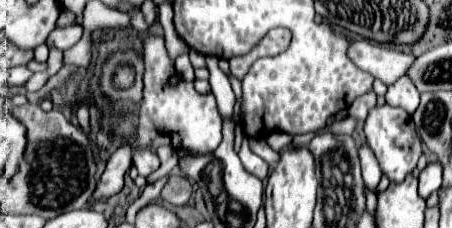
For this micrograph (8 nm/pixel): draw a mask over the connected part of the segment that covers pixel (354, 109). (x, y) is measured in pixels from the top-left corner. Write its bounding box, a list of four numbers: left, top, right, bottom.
[348,90,376,120]

